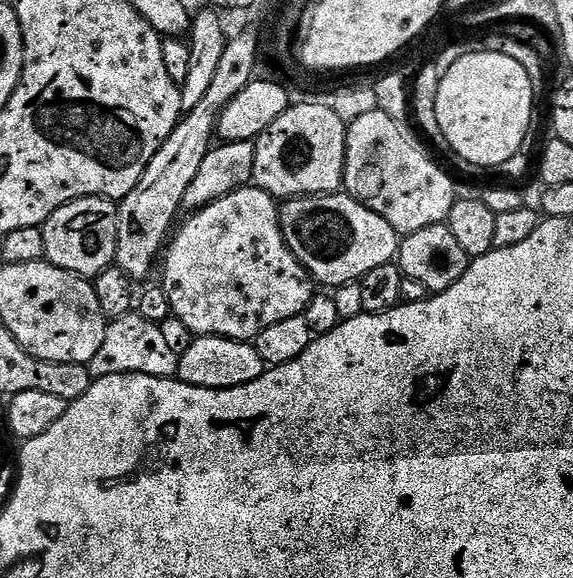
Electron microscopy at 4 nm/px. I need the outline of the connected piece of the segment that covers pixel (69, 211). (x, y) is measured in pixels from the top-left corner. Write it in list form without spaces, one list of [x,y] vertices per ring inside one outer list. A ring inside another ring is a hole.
[[[86,196],[61,206],[41,225],[47,263],[71,272],[74,276],[100,276],[104,270],[115,264],[118,217],[116,201],[104,200],[102,196]]]

